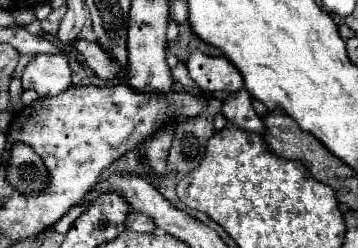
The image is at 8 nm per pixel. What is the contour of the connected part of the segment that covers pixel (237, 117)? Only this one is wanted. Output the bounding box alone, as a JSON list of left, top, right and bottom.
[223,90,265,134]

